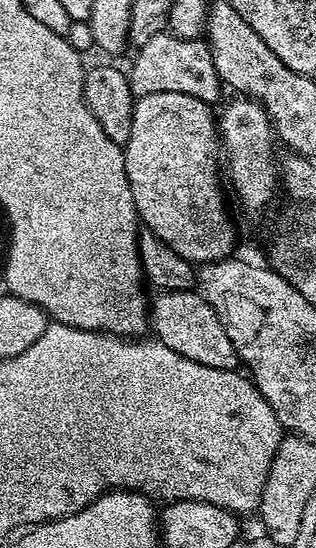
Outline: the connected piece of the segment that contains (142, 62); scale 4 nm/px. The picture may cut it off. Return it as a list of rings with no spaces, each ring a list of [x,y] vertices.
[[[170,33],[159,34],[135,51],[132,67],[127,67],[128,83],[133,99],[150,96],[154,92],[186,92],[198,100],[216,104],[222,83],[211,58],[211,48],[200,38],[179,38]]]

